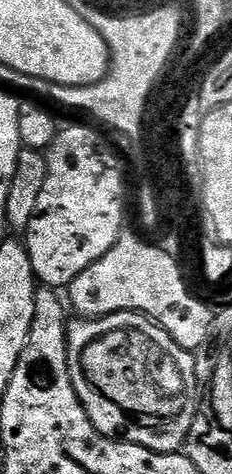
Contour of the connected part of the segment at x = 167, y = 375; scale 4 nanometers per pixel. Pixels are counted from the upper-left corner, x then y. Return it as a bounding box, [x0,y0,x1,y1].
[68,313,198,453]

